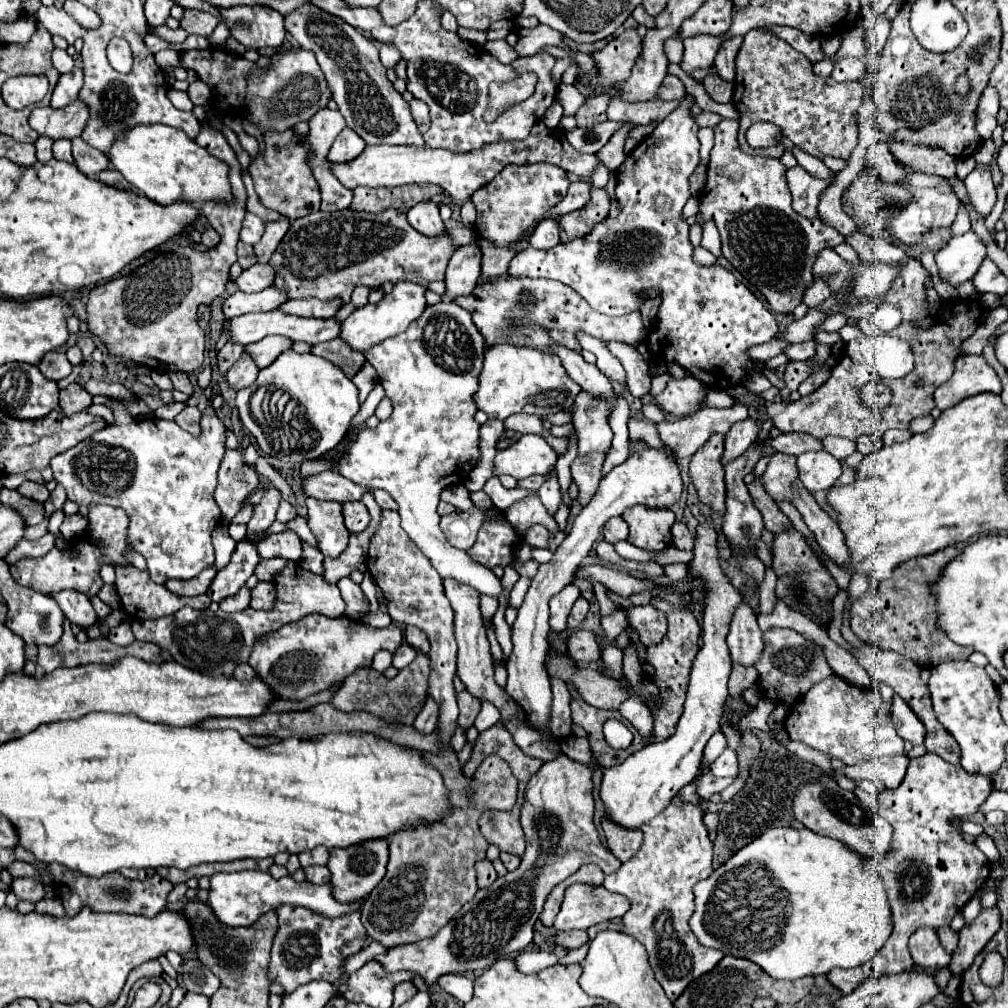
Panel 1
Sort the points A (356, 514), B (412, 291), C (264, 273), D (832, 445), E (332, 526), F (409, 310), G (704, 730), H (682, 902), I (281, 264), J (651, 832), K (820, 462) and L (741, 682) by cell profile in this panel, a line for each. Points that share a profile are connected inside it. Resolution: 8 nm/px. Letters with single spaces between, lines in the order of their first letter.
A
B F
C
D
E
G
H J
I
K
L

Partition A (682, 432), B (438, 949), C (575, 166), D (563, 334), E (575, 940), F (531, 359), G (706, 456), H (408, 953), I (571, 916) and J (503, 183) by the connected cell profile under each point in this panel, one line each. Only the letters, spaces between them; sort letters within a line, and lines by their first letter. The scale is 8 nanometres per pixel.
A
B H
C
D
E
F
G
I
J

